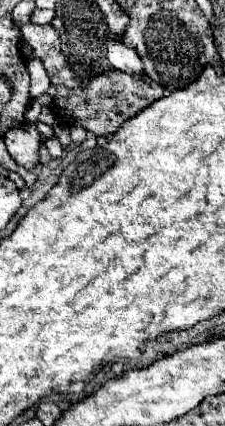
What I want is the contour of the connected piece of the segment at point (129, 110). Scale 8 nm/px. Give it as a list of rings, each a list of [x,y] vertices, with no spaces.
[[[26,23],[20,29],[22,29],[24,41],[28,41],[34,53],[44,61],[44,67],[52,83],[48,89],[48,95],[54,101],[54,113],[58,123],[62,125],[80,123],[86,131],[92,131],[96,137],[110,137],[122,127],[126,119],[138,115],[142,109],[146,109],[150,103],[154,103],[164,95],[164,89],[158,83],[154,85],[146,73],[132,75],[118,69],[110,69],[102,75],[90,77],[88,81],[80,81],[70,69],[68,61],[64,59],[60,49],[60,35],[50,23],[48,25]]]

